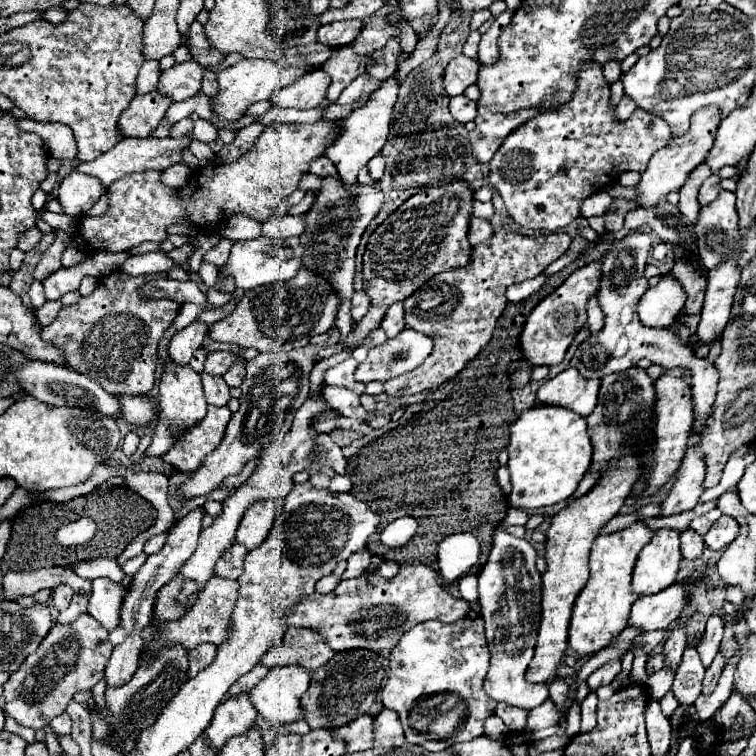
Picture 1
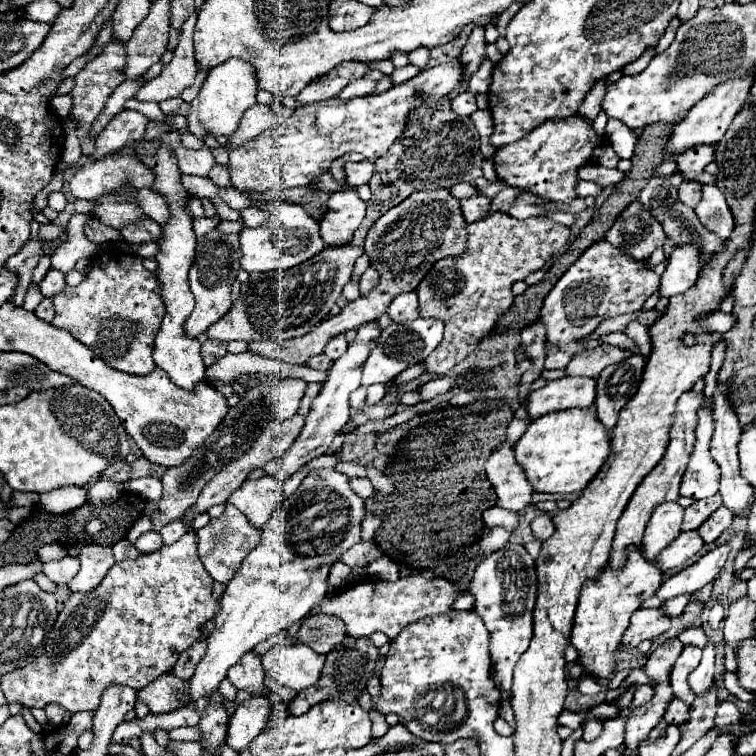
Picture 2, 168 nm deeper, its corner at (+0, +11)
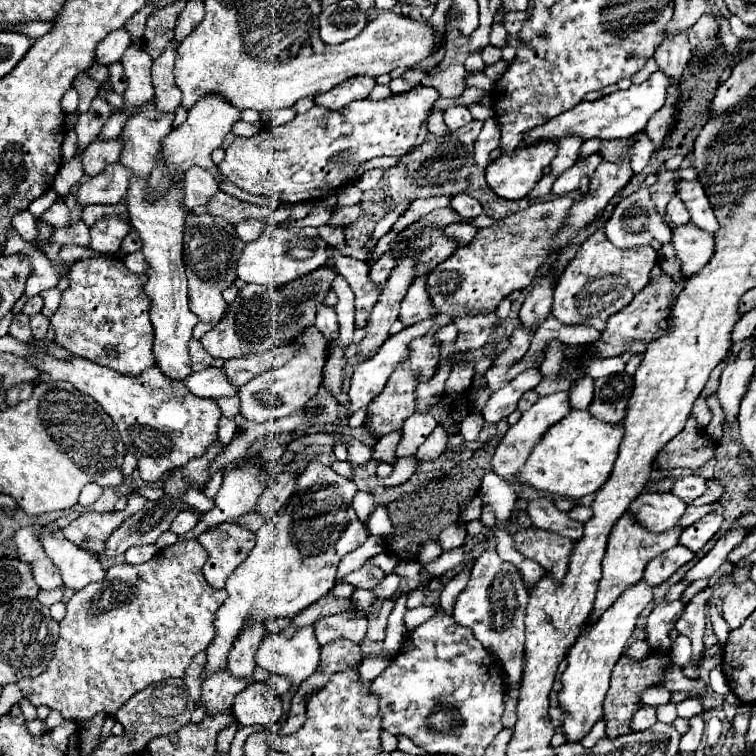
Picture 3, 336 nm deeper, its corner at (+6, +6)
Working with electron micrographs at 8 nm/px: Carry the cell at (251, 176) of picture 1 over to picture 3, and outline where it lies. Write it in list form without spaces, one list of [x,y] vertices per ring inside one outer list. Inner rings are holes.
[[[416,85],[406,93],[392,95],[382,101],[352,101],[340,111],[324,109],[324,107],[312,107],[304,115],[296,115],[292,121],[280,125],[262,129],[258,135],[246,139],[236,137],[234,143],[225,150],[225,157],[220,163],[220,169],[226,169],[226,177],[240,187],[246,193],[252,195],[270,195],[282,203],[300,203],[308,199],[324,197],[330,189],[336,189],[352,179],[356,167],[372,157],[380,155],[394,155],[400,157],[408,153],[418,137],[418,131],[428,117],[432,105],[438,99],[438,91],[434,87]]]

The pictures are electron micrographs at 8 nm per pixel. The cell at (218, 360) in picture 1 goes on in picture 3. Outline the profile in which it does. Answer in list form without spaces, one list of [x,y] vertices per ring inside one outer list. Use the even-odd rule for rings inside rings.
[[[198,339],[190,341],[190,359],[192,359],[192,371],[202,371],[212,365],[210,353],[202,347],[202,343]]]

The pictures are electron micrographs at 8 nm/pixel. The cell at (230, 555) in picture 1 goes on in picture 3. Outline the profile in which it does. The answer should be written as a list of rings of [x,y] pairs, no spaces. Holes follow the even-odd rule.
[[[220,523],[206,531],[202,531],[198,537],[198,543],[208,551],[208,561],[202,569],[208,585],[222,589],[226,577],[248,557],[256,543],[256,533],[232,525],[232,523]]]

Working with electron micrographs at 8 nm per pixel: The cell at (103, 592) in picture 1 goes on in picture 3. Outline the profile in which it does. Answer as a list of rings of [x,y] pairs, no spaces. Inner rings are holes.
[[[44,529],[42,547],[46,555],[54,561],[54,565],[60,567],[64,585],[80,591],[88,583],[100,581],[104,577],[104,567],[94,551],[78,549],[74,543],[70,543],[62,531],[48,531]]]

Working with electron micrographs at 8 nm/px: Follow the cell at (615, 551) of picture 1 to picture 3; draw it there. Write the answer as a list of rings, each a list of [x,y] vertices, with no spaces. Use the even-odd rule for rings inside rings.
[[[640,579],[638,583],[622,591],[622,595],[596,621],[586,621],[580,627],[580,633],[566,655],[568,667],[562,673],[564,687],[558,697],[560,707],[570,713],[568,719],[562,723],[568,741],[580,741],[592,729],[592,725],[602,717],[602,701],[610,685],[610,673],[622,655],[628,637],[636,627],[638,615],[652,601],[652,591],[654,589]]]

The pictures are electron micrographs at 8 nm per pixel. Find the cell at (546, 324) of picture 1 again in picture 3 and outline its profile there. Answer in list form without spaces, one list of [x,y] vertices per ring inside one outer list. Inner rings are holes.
[[[598,229],[578,249],[554,287],[552,317],[564,325],[586,325],[604,331],[612,313],[624,309],[636,291],[650,281],[650,269],[658,263],[658,253],[648,245],[640,249],[616,249]]]

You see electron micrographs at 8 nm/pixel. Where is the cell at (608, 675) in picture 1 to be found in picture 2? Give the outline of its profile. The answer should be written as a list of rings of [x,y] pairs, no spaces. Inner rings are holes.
[[[662,608],[636,610],[624,634],[622,648],[638,646],[642,640],[656,640],[670,630],[670,618]]]

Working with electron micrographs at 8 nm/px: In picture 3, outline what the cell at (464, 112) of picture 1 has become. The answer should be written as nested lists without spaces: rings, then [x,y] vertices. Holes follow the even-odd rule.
[[[450,107],[444,111],[444,123],[448,125],[448,129],[464,127],[470,121],[472,121],[472,115],[470,115],[468,107]]]

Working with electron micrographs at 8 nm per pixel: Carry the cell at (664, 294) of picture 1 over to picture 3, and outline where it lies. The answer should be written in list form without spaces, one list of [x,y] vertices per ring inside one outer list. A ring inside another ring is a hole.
[[[690,223],[676,227],[672,233],[672,245],[676,259],[680,261],[680,271],[684,277],[692,277],[710,261],[714,253],[714,237]]]

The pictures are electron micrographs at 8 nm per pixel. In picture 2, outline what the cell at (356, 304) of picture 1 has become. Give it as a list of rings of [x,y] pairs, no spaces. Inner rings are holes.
[[[368,268],[368,270],[362,274],[362,278],[360,278],[360,292],[362,292],[362,294],[370,292],[372,288],[376,288],[378,280],[380,280],[378,272],[376,272],[374,268]]]

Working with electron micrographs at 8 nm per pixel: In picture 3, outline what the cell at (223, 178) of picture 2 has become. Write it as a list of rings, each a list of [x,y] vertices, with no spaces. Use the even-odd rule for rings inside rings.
[[[218,191],[210,199],[207,203],[207,209],[213,218],[221,218],[234,226],[252,218],[263,220],[273,213],[269,207],[242,202],[223,191]]]

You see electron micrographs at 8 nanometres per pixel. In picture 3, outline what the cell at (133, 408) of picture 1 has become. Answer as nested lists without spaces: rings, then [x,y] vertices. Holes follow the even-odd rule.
[[[36,343],[26,345],[32,351],[28,363],[46,373],[52,381],[72,383],[78,391],[94,397],[102,409],[106,409],[116,423],[126,449],[136,455],[138,473],[146,483],[158,481],[174,467],[186,465],[192,457],[200,457],[200,453],[204,453],[204,449],[218,437],[218,419],[222,417],[222,411],[216,401],[192,395],[182,381],[172,385],[172,381],[168,381],[156,367],[146,369],[138,377],[126,377],[78,355],[58,359]]]

